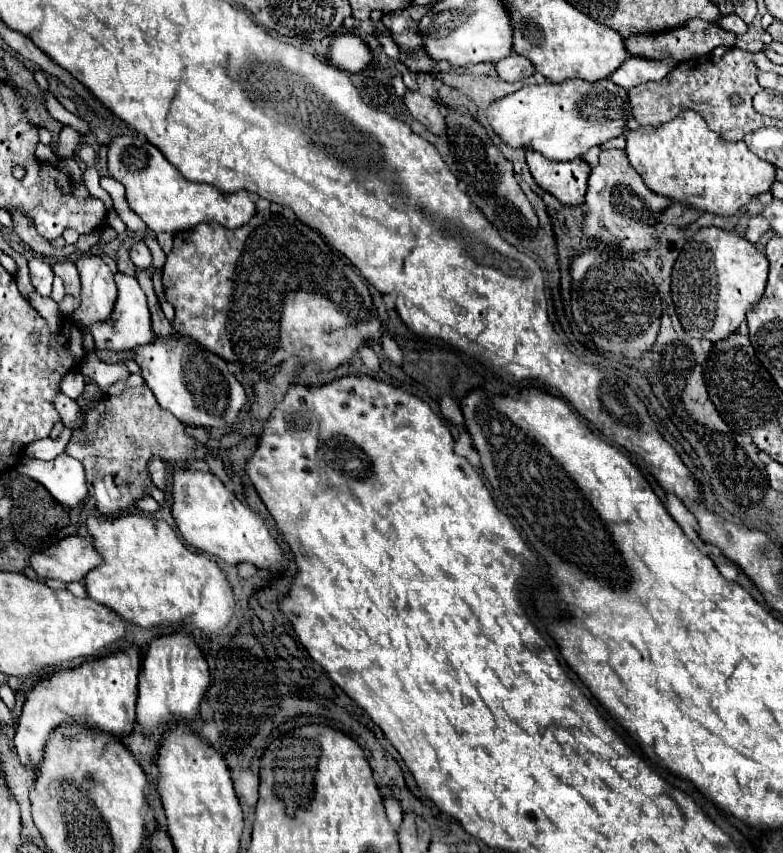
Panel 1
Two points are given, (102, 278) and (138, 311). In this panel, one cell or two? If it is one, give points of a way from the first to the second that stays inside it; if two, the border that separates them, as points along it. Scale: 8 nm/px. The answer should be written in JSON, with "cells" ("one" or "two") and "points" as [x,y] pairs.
{"cells":"two","points":[[88,328],[91,325],[97,324],[98,322],[108,321],[109,315],[112,315],[113,307],[117,298],[117,284],[114,280],[114,274]]}

